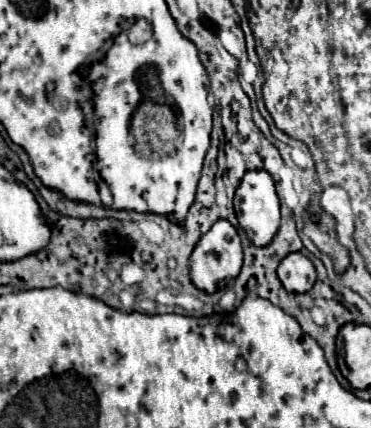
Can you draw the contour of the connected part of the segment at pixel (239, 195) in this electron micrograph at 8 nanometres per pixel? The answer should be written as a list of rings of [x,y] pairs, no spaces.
[[[248,171],[244,175],[240,187],[236,189],[234,209],[236,209],[238,223],[246,231],[250,241],[256,247],[268,245],[272,241],[272,237],[276,235],[278,227],[280,227],[280,203],[278,203],[278,195],[276,195],[274,181],[272,181],[270,173],[266,173],[266,171]]]

